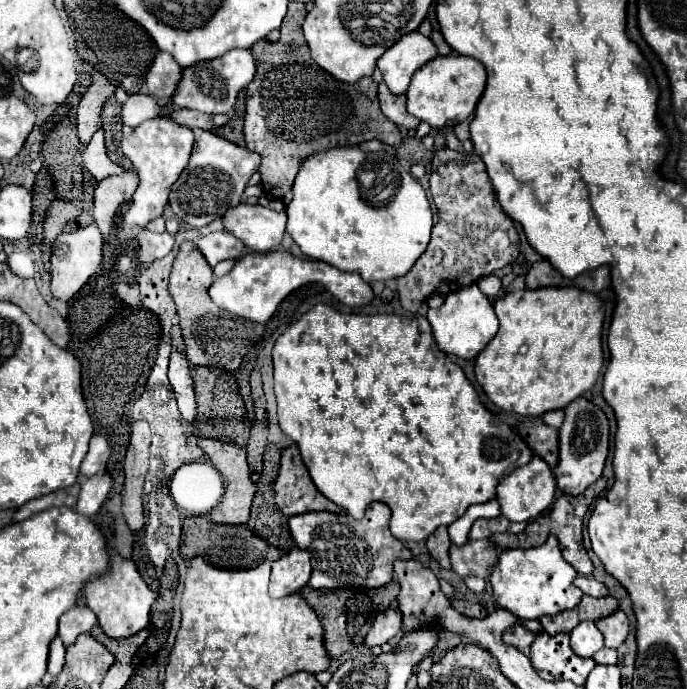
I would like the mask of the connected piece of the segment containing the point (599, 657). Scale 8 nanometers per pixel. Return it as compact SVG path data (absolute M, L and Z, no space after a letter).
M602 648L602 650L598 650L596 654L594 654L594 660L596 660L596 664L616 664L616 650L612 650L612 648Z

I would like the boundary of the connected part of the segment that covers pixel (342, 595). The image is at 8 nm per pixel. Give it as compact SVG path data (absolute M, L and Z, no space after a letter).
M390 582L384 588L378 590L338 590L338 592L324 592L324 590L312 590L304 586L300 590L300 596L314 608L318 614L322 626L324 626L324 648L330 658L338 658L340 654L352 650L354 646L360 646L366 632L370 630L374 618L378 612L390 606L390 602L398 596L398 582Z

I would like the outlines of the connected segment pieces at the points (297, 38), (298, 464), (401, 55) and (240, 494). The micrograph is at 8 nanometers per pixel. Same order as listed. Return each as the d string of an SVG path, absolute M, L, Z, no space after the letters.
M290 2L280 26L280 40L268 42L262 38L250 48L258 70L246 90L244 138L248 140L248 150L262 156L258 172L266 192L274 198L282 198L290 192L300 164L314 152L340 144L360 144L374 138L388 146L398 146L402 142L398 126L382 116L378 106L378 84L370 76L360 78L354 84L340 82L312 60L302 34L304 18L304 4Z
M288 446L286 450L282 450L280 474L274 482L274 492L276 492L276 506L284 516L296 516L320 510L328 512L340 510L340 506L336 506L324 494L318 492L296 446Z
M420 32L404 34L390 50L386 50L386 54L382 54L382 58L378 58L378 68L390 92L404 94L412 74L436 54L436 46L428 36L422 36Z
M198 440L198 446L204 450L204 456L212 462L212 466L222 474L224 490L226 490L222 500L218 502L218 506L214 506L214 510L210 510L210 514L208 514L210 520L216 524L246 524L250 506L252 506L252 498L256 492L256 484L250 480L250 472L248 472L246 450L236 444L226 444L220 440Z

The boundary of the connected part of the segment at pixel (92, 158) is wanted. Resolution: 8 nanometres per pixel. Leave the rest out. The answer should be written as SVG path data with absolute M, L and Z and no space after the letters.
M92 140L86 144L86 150L82 154L84 158L84 166L88 168L88 172L96 178L96 180L102 180L110 174L122 174L124 168L120 168L118 164L114 164L108 154L106 154L106 148L104 144L92 144Z

